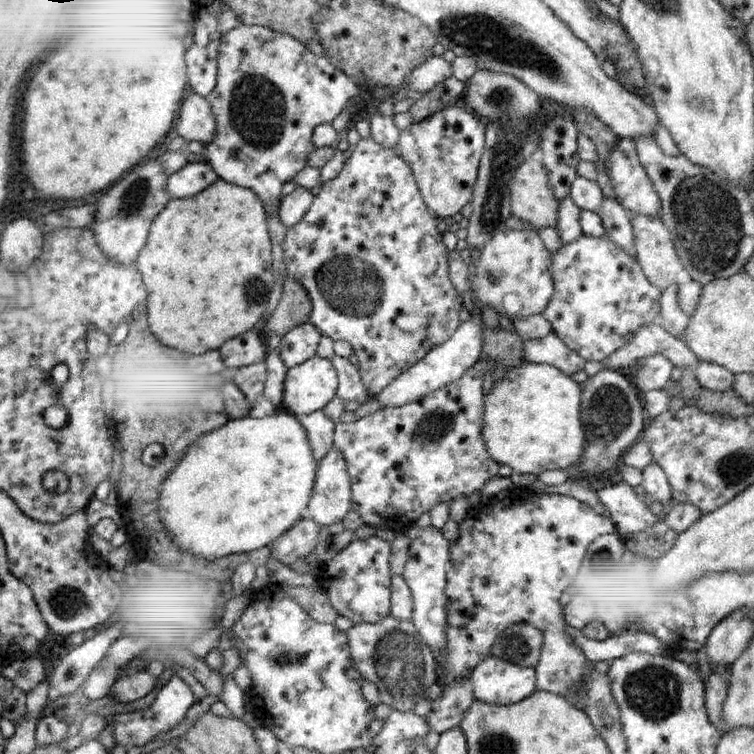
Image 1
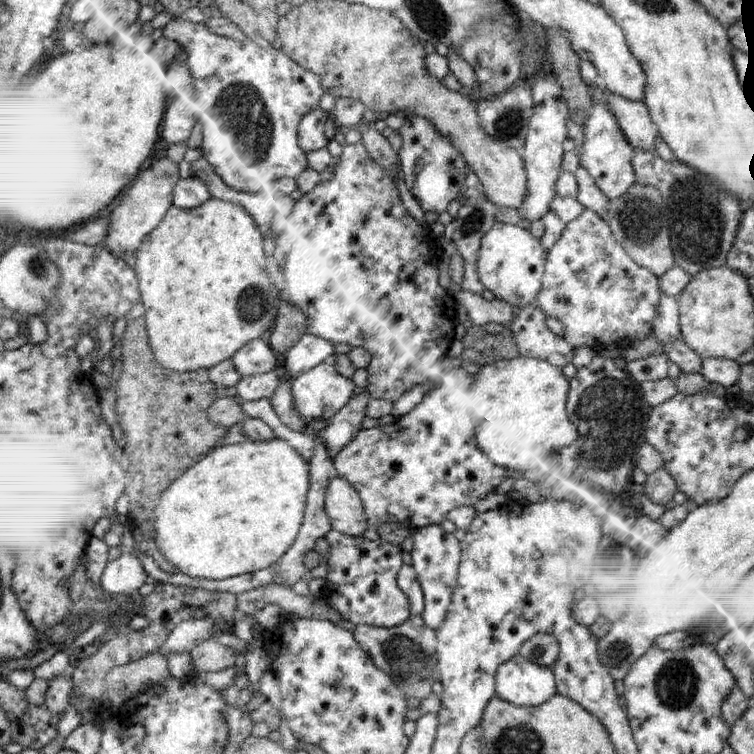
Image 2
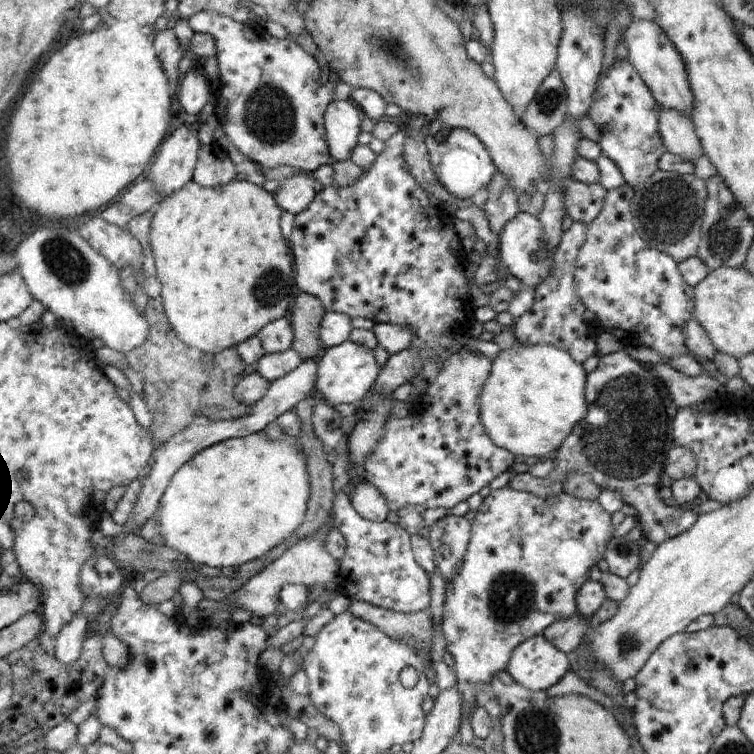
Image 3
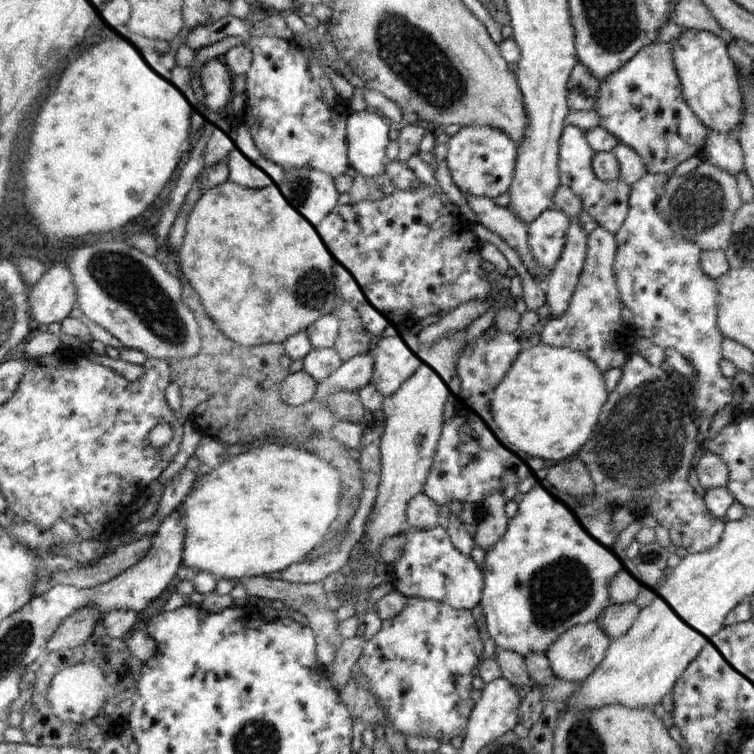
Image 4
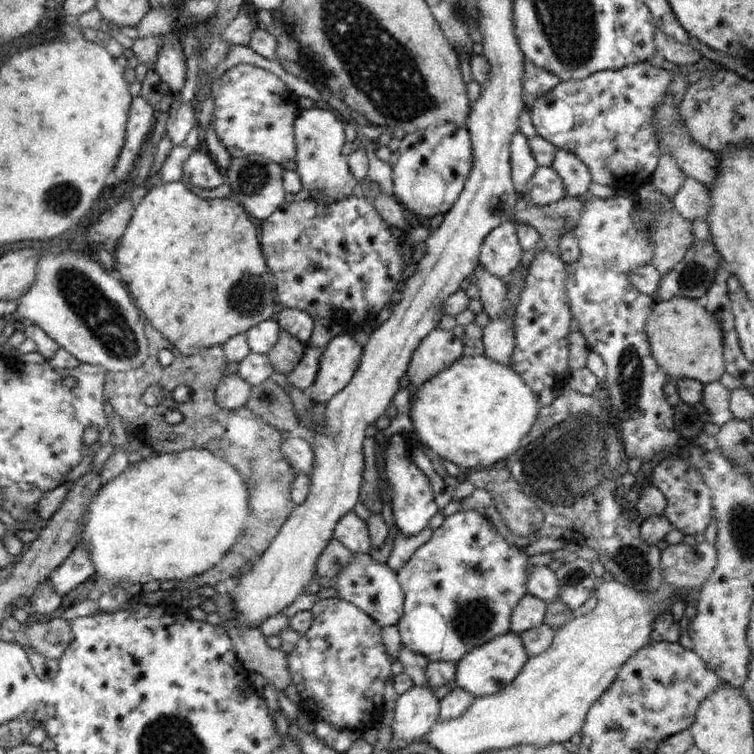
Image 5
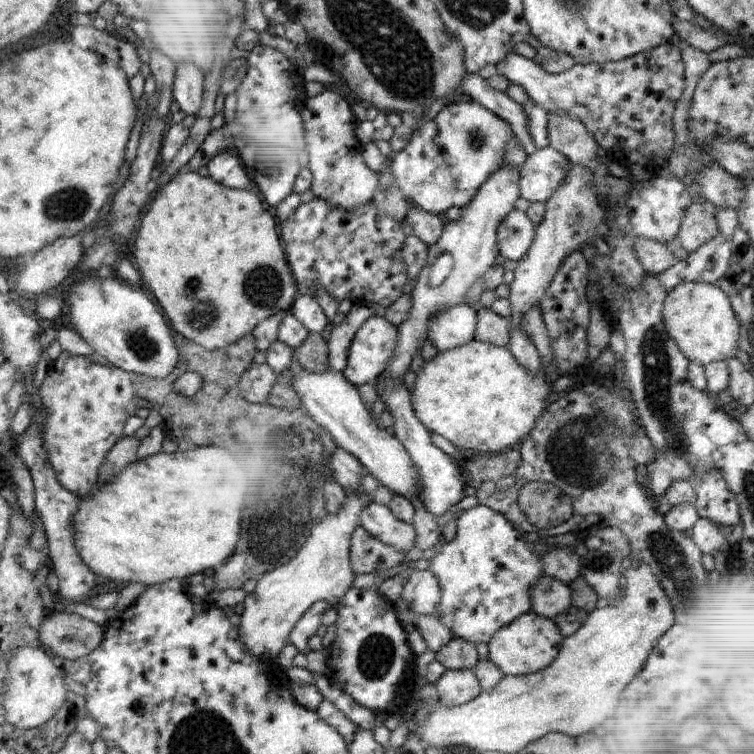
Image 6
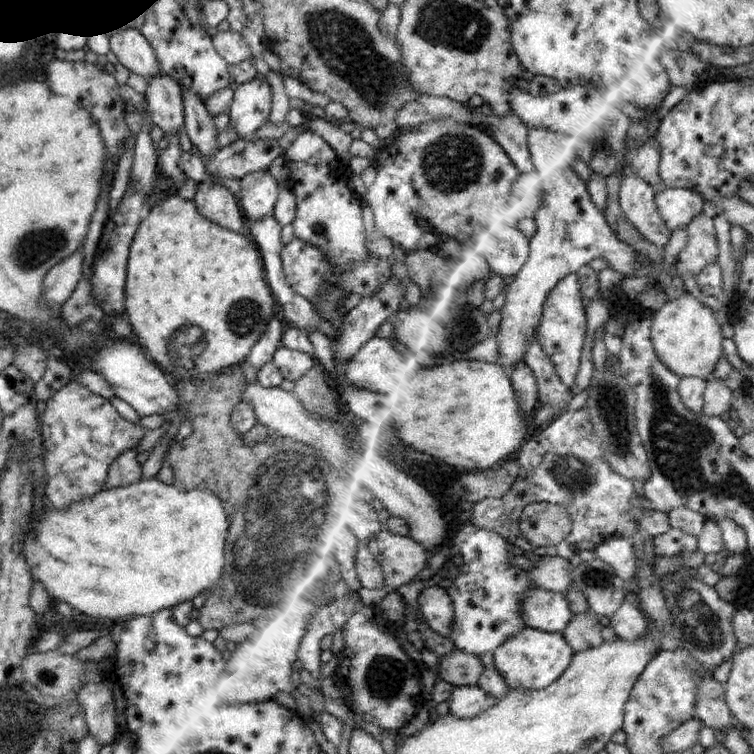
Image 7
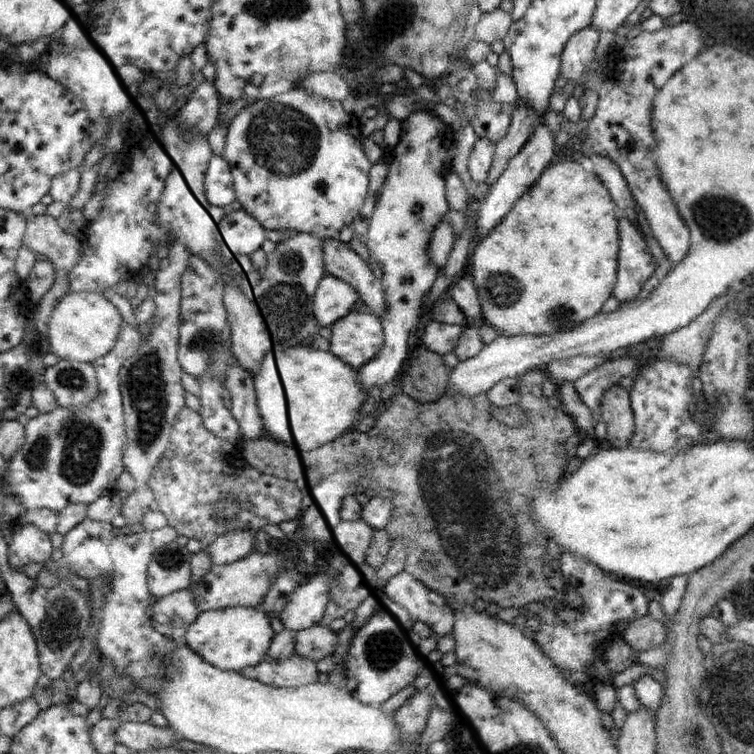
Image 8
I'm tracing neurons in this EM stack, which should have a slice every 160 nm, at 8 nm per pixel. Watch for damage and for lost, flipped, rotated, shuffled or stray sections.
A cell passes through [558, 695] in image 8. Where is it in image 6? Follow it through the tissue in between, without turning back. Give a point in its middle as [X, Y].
[323, 571]

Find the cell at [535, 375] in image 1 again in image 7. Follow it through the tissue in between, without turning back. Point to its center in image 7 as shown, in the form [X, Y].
[466, 413]

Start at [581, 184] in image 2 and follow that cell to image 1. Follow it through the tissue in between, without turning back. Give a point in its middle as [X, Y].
[618, 228]

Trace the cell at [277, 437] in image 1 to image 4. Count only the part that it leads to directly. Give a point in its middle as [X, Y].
[257, 513]

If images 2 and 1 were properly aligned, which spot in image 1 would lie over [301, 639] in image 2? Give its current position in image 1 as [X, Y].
[285, 627]

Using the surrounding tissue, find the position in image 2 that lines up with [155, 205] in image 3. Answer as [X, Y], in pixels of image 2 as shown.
[134, 225]

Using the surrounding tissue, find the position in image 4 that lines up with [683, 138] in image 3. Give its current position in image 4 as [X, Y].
[711, 133]

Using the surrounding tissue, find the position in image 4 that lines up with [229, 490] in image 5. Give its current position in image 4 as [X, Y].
[301, 484]

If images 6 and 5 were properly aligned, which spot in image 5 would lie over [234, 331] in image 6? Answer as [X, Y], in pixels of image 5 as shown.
[211, 337]

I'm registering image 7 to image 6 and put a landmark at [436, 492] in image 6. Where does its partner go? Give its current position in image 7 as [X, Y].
[438, 511]

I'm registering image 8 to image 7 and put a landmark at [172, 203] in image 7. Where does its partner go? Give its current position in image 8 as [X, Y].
[563, 173]

